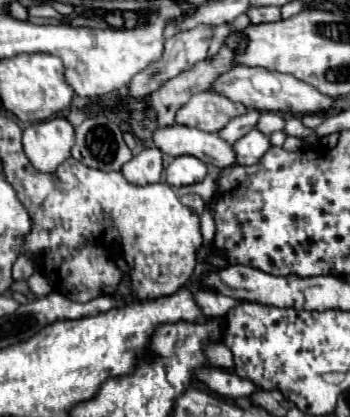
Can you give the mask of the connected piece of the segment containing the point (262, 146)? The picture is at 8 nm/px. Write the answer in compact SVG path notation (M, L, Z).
M253 128L249 134L237 140L233 148L237 150L237 164L249 166L249 164L255 164L271 148L271 140L259 128Z

